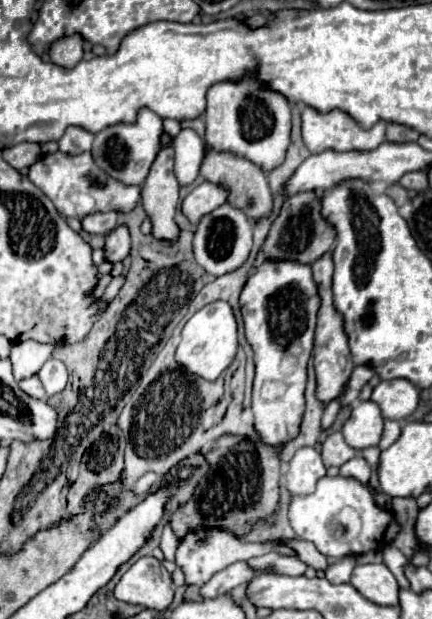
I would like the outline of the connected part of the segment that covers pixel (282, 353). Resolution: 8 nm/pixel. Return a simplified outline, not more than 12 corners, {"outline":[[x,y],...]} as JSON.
{"outline":[[261,262],[239,304],[255,432],[299,436],[321,306],[311,266]]}

